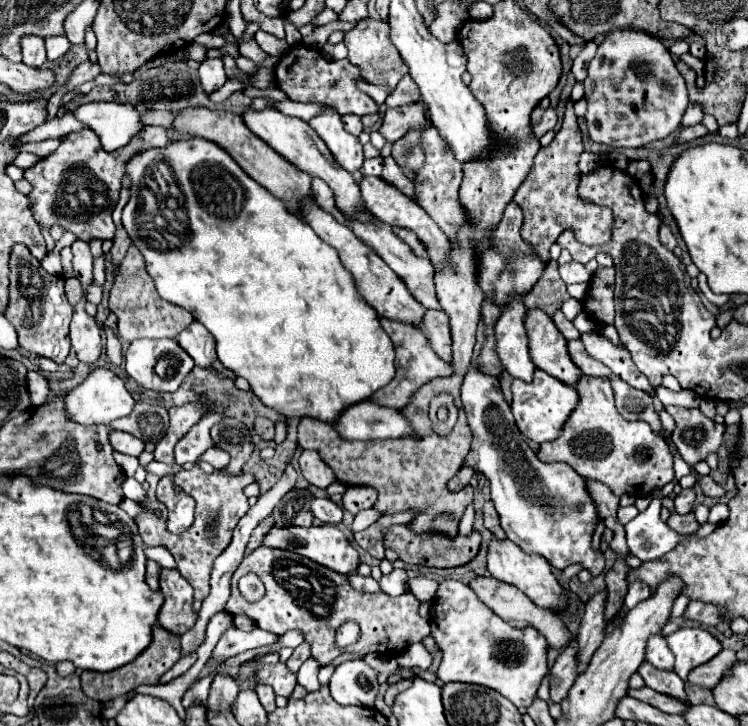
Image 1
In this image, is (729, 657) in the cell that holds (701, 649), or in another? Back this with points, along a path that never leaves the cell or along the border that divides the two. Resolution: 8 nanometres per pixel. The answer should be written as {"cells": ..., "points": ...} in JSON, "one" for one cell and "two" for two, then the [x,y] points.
{"cells":"two","points":[[687,681],[694,668],[699,668],[702,664],[708,663],[723,650],[725,645]]}

